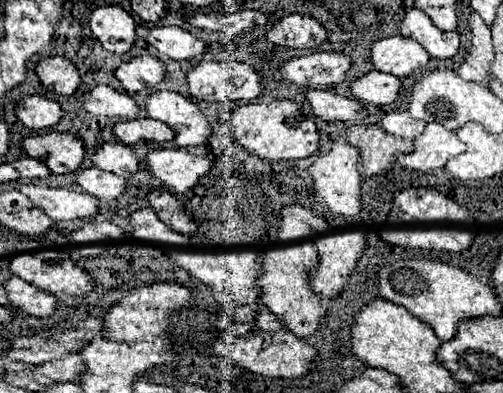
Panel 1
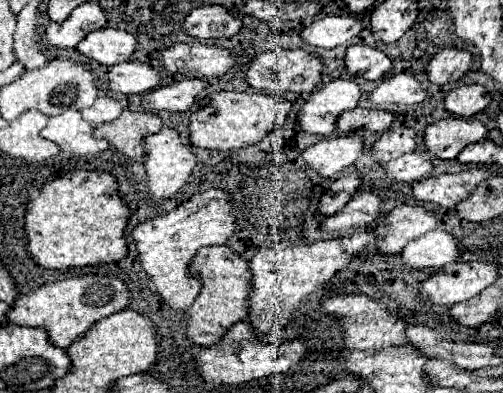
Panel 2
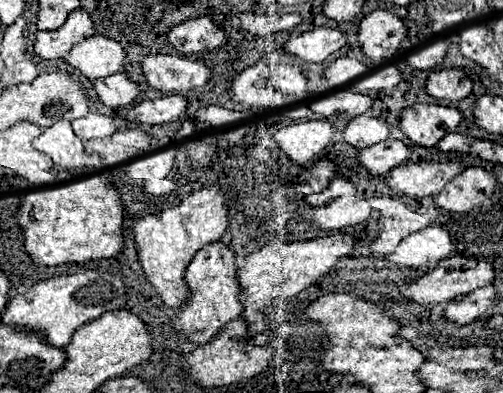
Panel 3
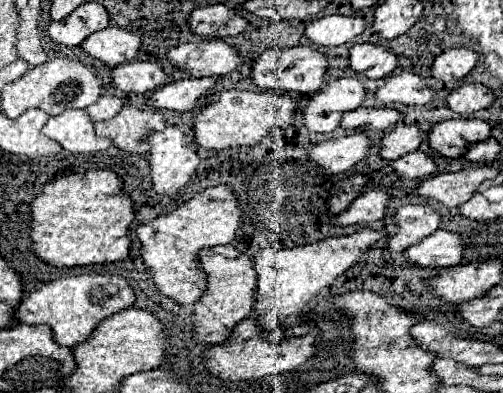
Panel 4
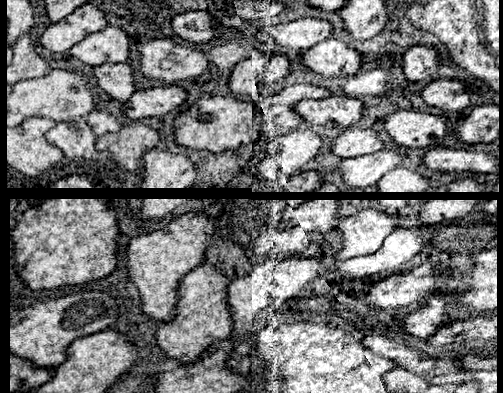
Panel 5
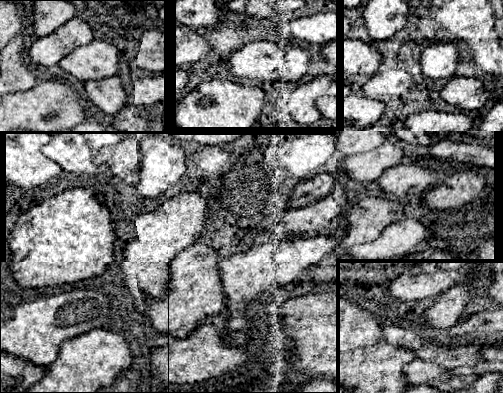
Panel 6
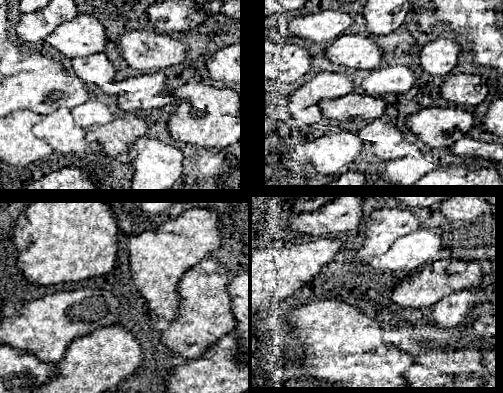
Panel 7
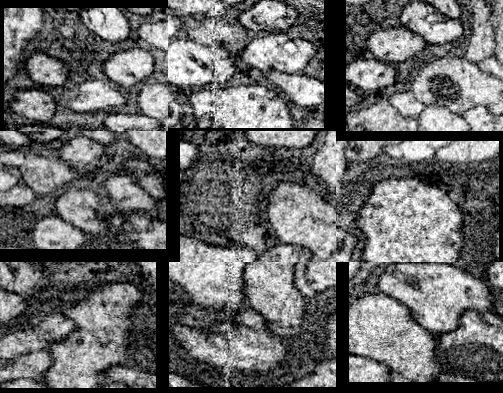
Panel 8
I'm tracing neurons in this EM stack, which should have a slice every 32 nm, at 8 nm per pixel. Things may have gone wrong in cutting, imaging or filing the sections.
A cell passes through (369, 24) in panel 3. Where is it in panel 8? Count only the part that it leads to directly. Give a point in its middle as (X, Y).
(103, 18)

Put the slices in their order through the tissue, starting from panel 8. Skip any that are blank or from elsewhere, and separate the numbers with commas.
8, 4, 2, 1, 3, 7, 6, 5

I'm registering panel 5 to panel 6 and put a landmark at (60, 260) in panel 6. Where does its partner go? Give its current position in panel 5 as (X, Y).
(67, 255)

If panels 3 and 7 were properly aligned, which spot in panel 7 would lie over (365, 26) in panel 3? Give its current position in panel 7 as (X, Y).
(375, 3)

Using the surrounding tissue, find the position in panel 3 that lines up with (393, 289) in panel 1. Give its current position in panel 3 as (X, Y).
(115, 298)

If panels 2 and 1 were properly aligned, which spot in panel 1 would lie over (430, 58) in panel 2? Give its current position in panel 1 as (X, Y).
(73, 66)

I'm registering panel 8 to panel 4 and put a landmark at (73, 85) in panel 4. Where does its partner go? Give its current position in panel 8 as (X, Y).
(439, 84)

